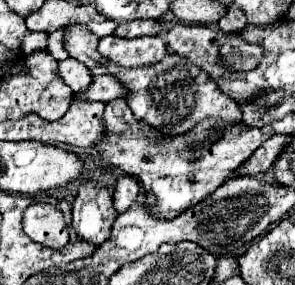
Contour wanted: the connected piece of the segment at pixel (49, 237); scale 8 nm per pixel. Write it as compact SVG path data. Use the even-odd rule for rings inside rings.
M32 204L24 212L24 232L48 248L62 248L68 242L64 216L54 204Z

